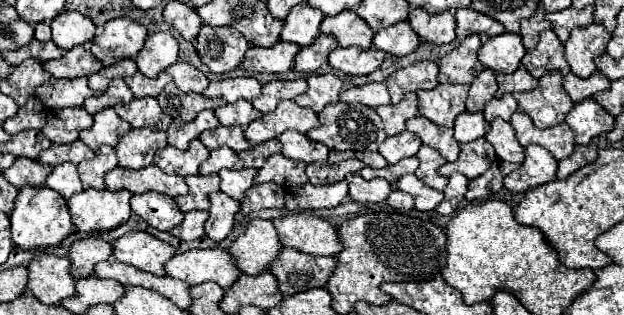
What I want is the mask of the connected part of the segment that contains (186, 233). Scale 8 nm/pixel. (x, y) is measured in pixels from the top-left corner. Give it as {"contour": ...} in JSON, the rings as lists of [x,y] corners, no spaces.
{"contour":[[[189,211],[185,213],[183,223],[175,227],[171,233],[183,241],[201,239],[205,235],[205,221],[207,221],[207,211]]]}

